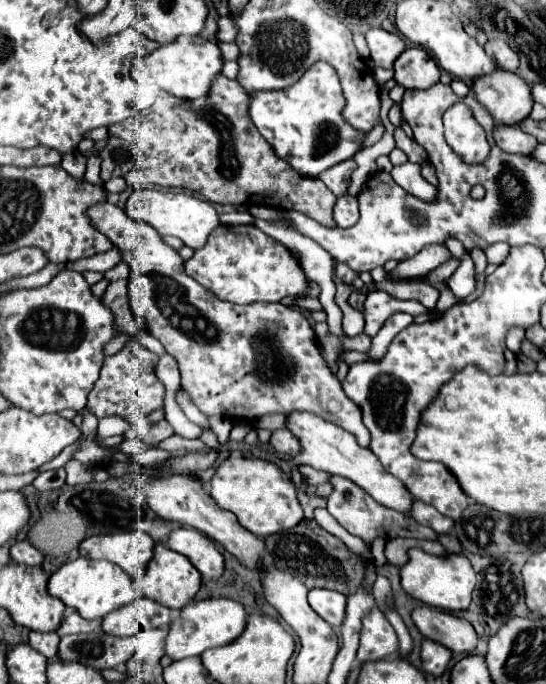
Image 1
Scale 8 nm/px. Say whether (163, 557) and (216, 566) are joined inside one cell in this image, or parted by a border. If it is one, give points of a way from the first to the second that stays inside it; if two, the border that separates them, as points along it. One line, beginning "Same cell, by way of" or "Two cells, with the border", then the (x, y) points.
Two cells, with the border (166, 545), (169, 549), (187, 557), (193, 564), (193, 567), (199, 570), (205, 581)

